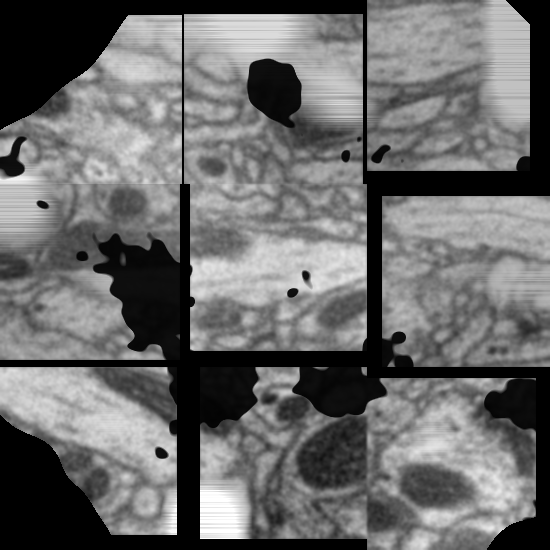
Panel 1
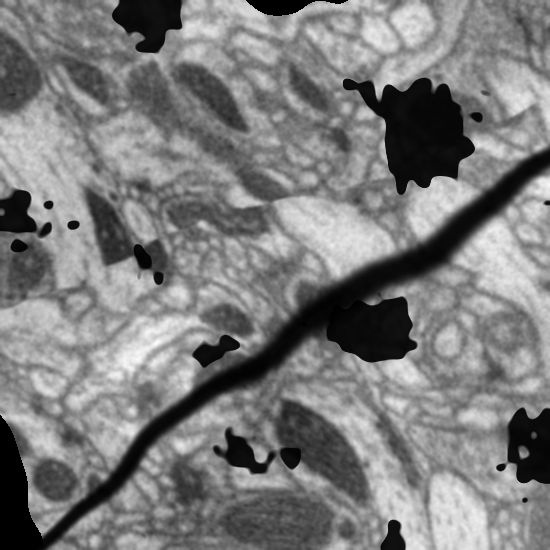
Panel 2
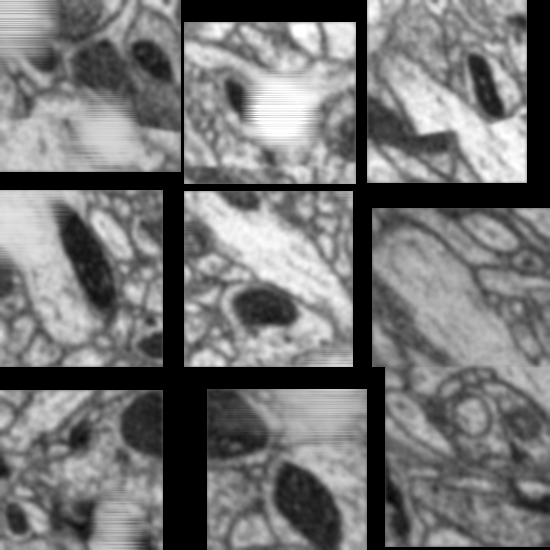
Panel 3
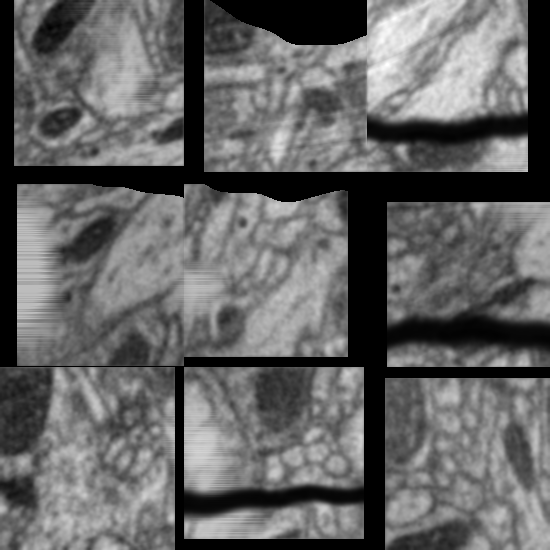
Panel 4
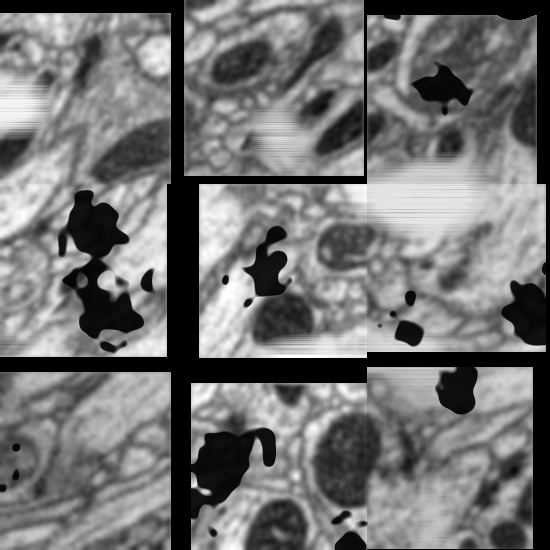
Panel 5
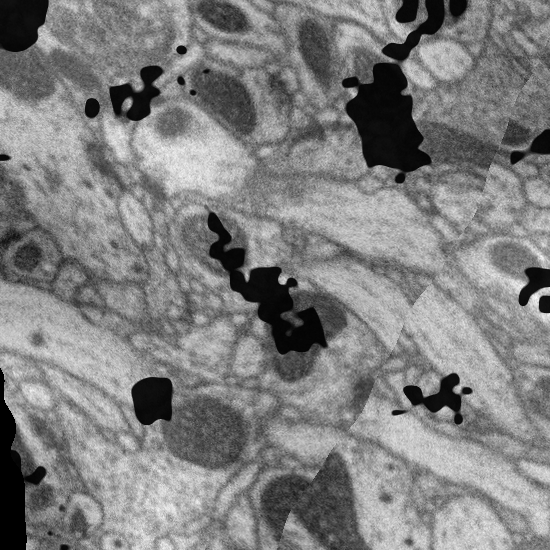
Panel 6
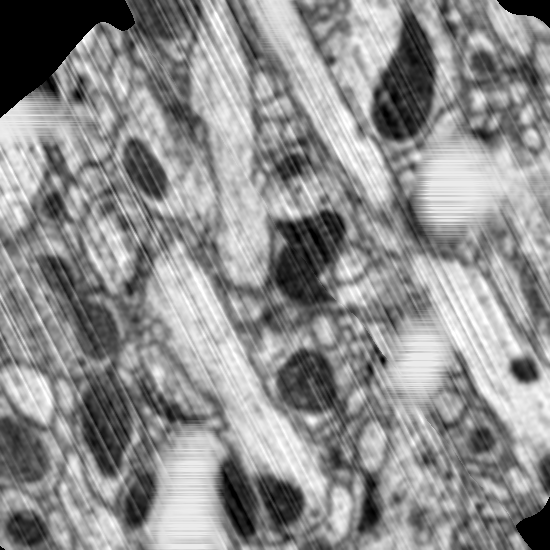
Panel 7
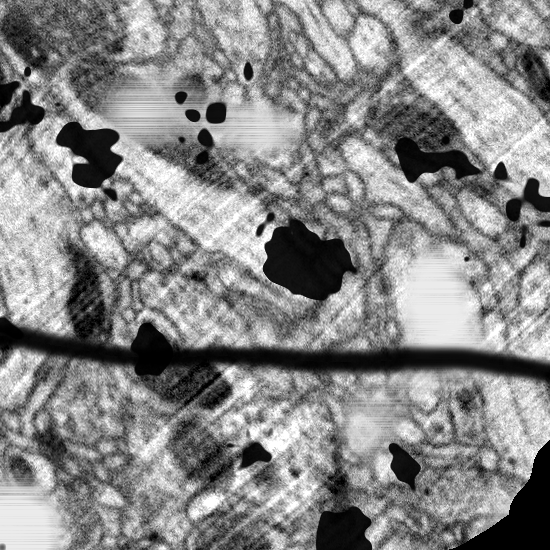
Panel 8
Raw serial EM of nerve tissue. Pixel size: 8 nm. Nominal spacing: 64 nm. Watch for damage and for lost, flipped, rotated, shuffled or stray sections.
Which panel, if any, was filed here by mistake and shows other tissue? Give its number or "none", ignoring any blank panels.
none

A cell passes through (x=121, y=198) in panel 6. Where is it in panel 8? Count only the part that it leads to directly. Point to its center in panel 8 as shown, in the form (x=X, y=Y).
(x=103, y=243)

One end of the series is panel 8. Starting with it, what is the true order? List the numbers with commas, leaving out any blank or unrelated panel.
8, 1, 3, 2, 4, 5, 6, 7

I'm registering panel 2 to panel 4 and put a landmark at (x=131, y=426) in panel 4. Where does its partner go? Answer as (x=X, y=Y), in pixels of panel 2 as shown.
(x=178, y=480)

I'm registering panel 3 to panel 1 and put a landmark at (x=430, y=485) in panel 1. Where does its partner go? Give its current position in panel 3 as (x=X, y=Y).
(x=301, y=499)

